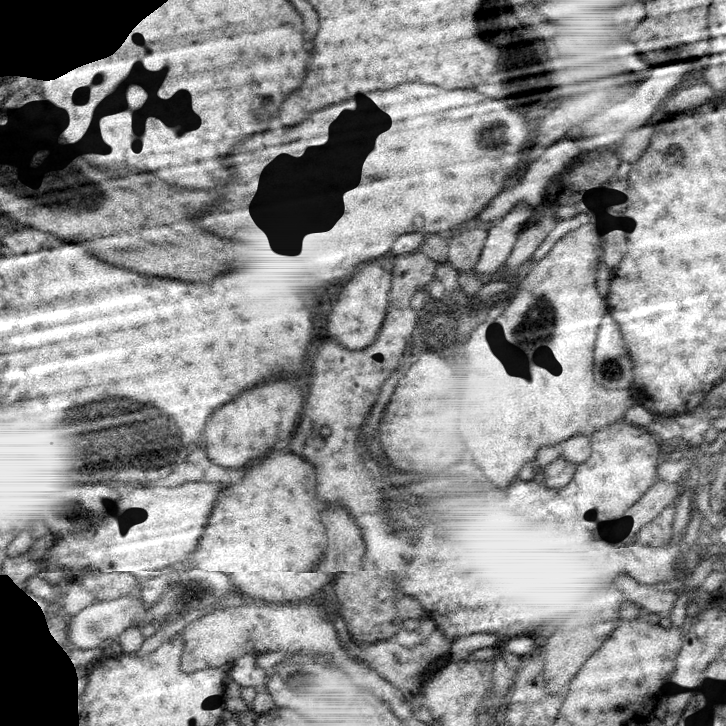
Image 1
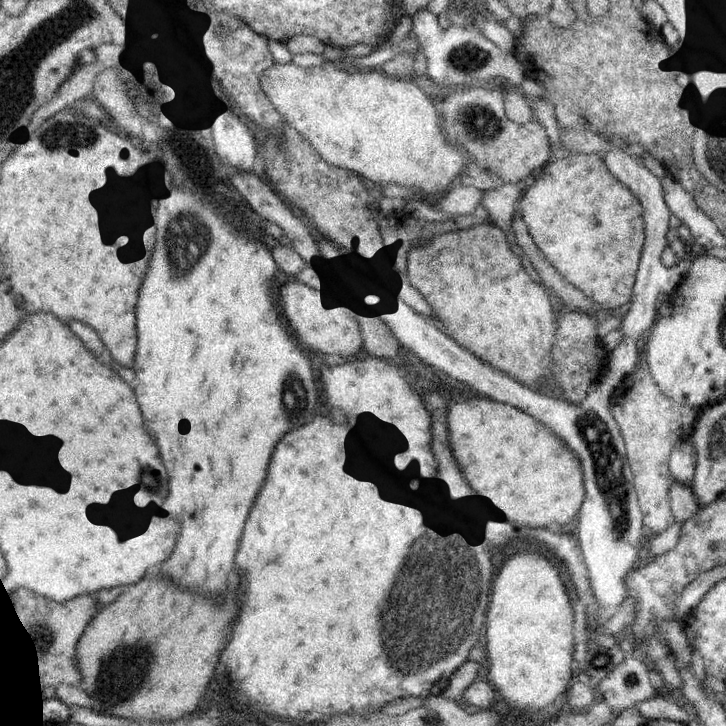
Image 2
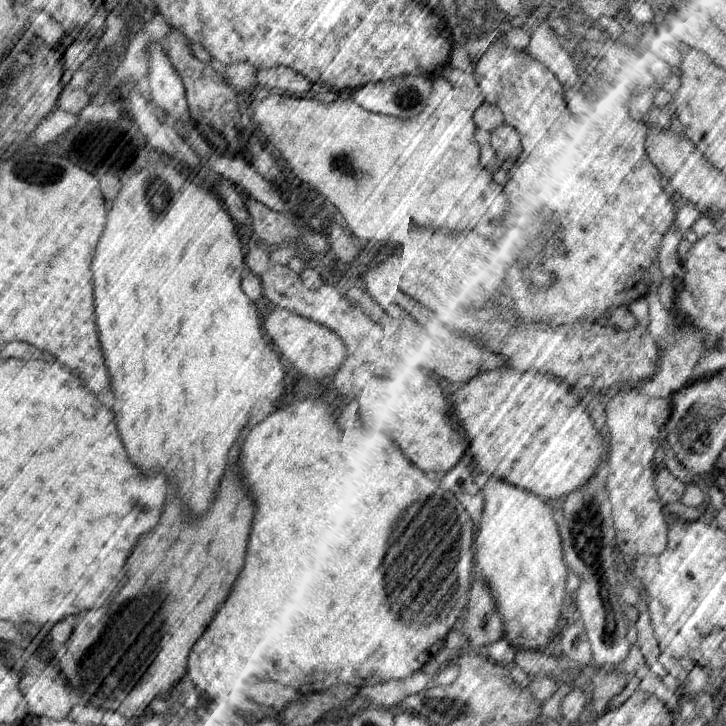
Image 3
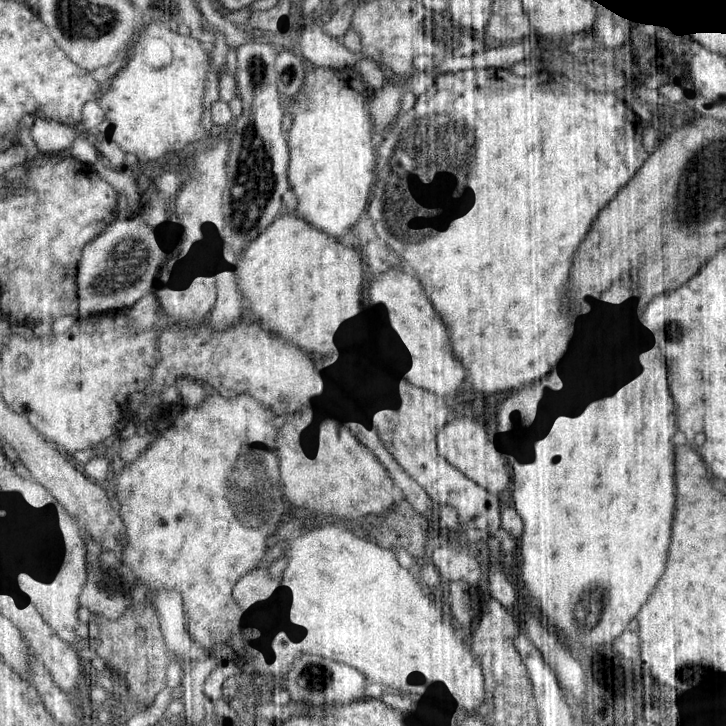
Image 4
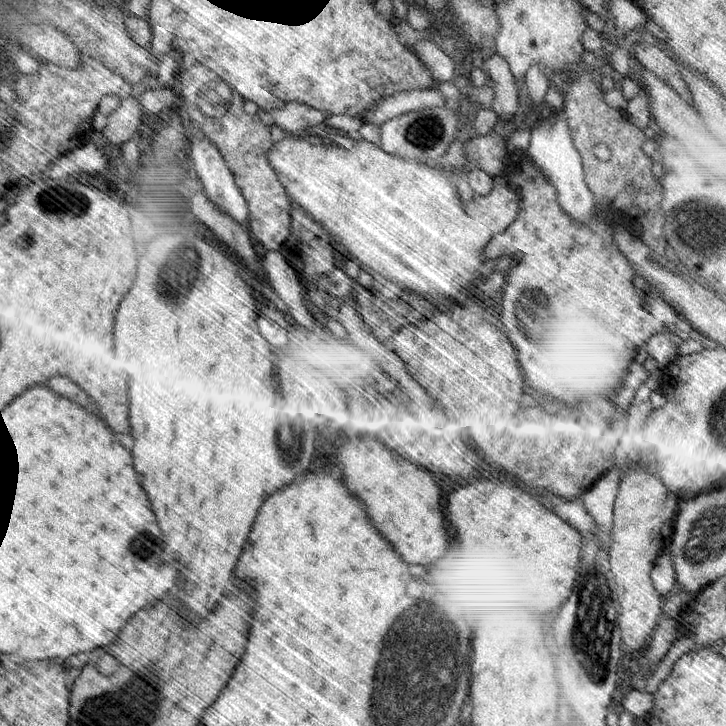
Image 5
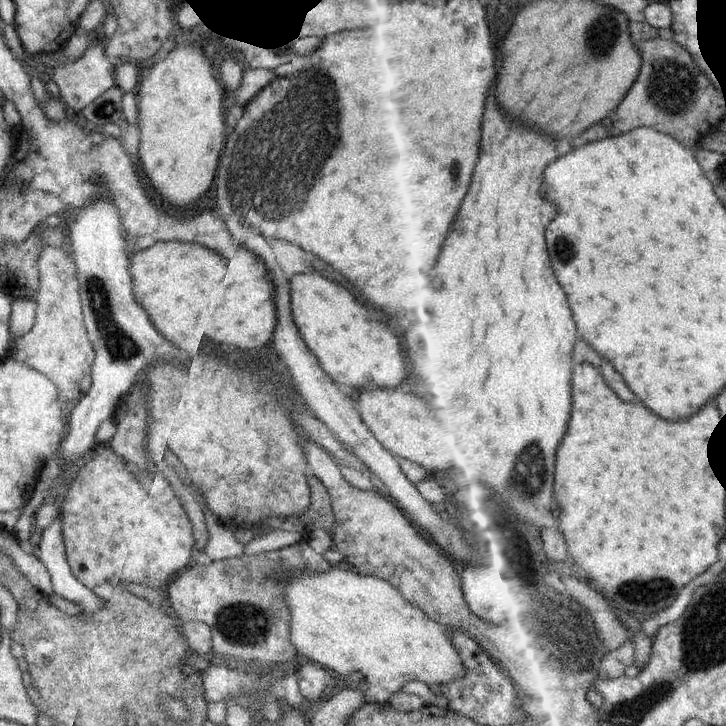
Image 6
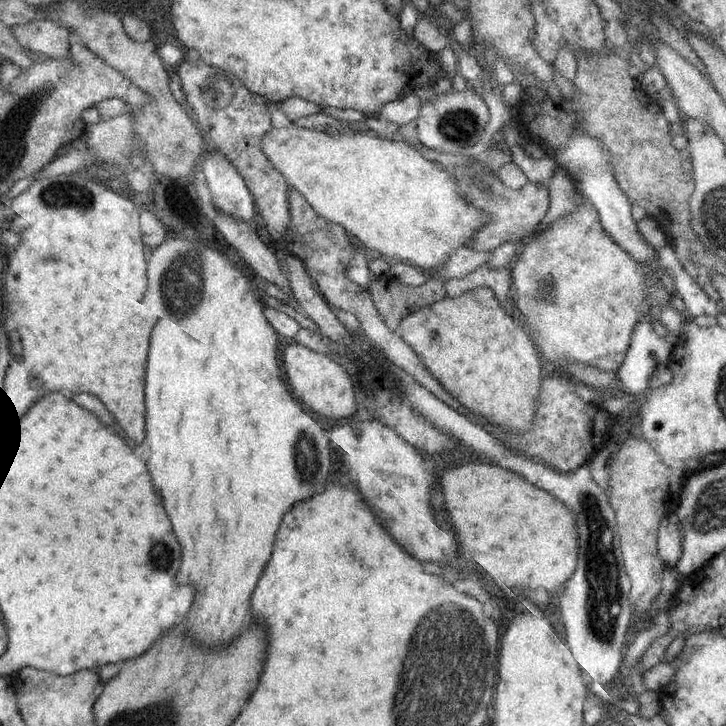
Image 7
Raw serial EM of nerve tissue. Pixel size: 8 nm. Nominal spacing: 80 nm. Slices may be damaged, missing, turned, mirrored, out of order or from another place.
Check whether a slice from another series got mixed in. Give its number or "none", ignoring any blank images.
none

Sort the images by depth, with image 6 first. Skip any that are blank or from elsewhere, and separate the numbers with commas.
6, 2, 7, 5, 4, 3, 1

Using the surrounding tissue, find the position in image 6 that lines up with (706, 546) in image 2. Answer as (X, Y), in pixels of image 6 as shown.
(3, 223)

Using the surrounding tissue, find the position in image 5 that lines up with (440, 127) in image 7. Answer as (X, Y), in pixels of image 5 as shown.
(409, 127)

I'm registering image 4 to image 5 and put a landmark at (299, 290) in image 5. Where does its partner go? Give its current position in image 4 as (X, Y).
(478, 561)

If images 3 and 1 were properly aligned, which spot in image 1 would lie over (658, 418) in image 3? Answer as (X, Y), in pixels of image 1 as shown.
(318, 649)

